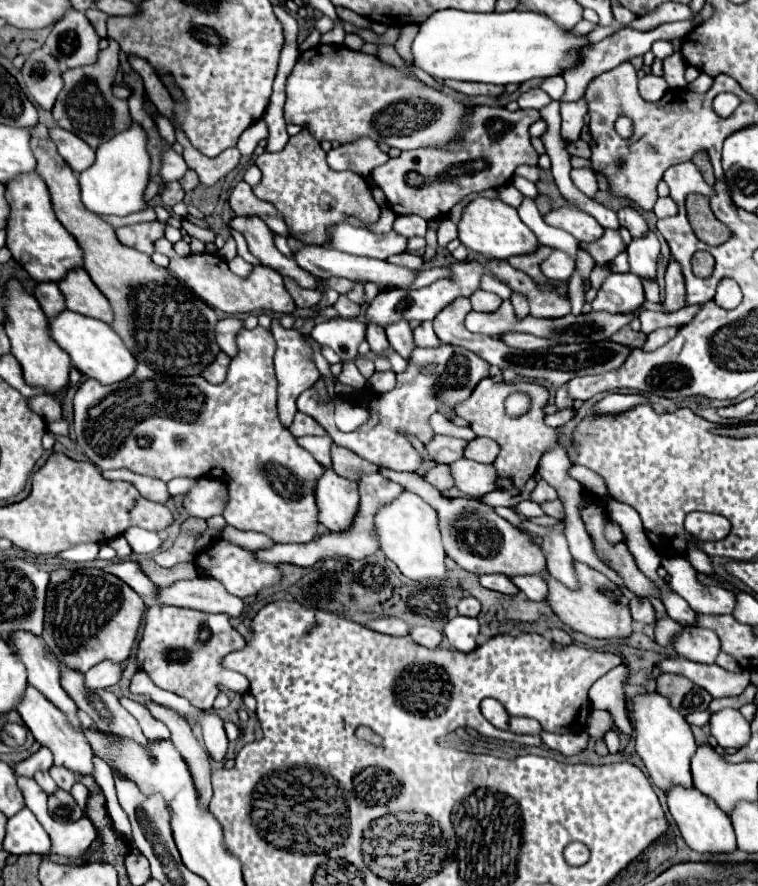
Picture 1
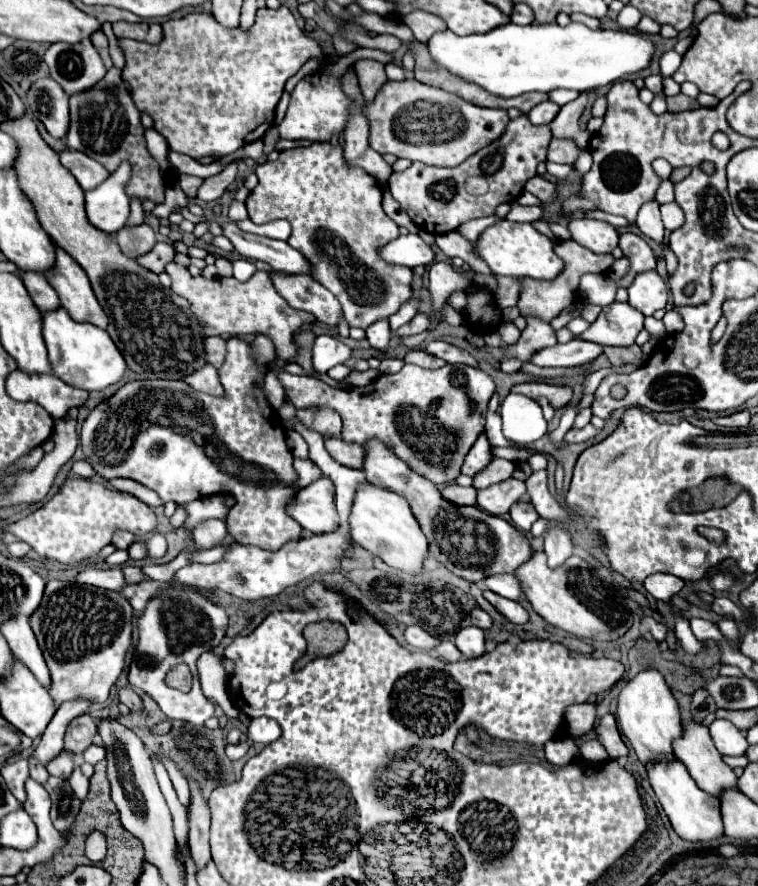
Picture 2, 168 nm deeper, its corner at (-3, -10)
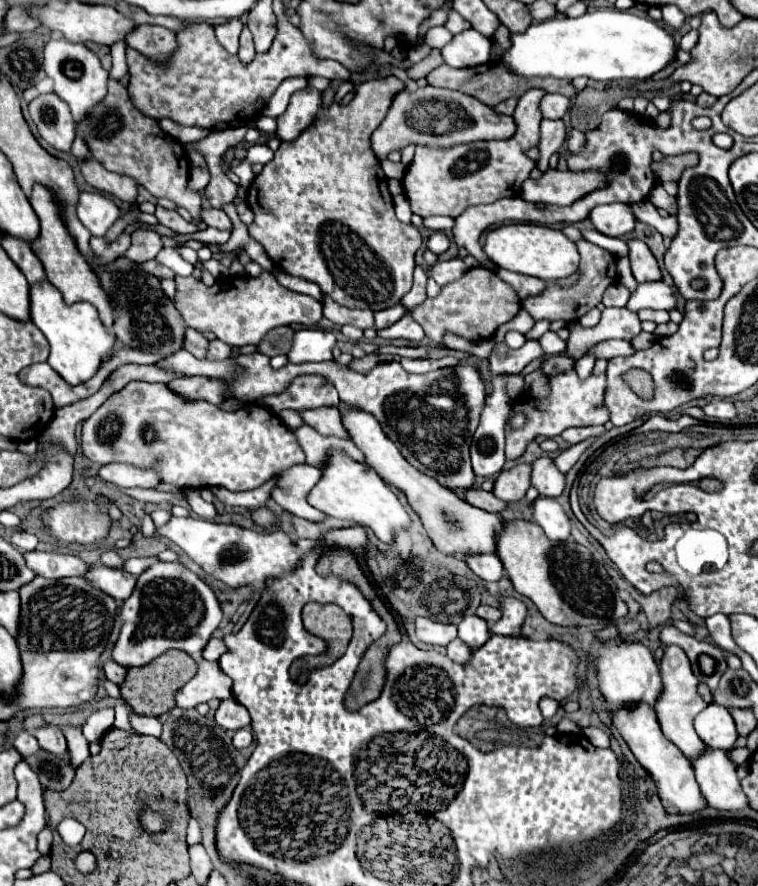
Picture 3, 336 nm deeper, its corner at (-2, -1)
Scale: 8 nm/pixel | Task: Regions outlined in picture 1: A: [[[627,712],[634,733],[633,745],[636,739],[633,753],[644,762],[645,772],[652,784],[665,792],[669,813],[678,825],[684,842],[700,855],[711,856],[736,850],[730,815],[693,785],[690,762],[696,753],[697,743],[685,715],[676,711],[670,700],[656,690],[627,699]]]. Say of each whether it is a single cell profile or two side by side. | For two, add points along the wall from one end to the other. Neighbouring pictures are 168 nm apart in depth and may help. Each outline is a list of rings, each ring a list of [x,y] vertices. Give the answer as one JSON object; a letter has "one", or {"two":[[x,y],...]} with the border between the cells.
{"A":{"two":[[692,785],[676,785],[670,787],[665,793]]}}

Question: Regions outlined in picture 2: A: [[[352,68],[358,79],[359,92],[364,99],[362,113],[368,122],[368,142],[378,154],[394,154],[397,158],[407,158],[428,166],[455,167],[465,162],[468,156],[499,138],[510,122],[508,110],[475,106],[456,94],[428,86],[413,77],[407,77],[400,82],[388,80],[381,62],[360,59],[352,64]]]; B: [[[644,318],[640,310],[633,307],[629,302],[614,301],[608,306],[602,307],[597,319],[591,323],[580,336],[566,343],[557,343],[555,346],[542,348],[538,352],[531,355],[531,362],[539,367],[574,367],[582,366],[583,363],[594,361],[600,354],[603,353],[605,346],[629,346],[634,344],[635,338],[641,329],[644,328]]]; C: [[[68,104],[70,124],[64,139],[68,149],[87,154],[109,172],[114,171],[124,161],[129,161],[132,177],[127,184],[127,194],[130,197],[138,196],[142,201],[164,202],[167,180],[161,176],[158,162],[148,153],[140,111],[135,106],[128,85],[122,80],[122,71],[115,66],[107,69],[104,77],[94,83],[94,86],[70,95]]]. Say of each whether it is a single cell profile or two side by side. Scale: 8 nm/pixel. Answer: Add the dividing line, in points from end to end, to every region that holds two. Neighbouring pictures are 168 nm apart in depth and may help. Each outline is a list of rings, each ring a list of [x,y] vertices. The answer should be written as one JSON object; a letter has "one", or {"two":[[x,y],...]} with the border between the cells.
{"A":{"two":[[388,80],[378,88],[370,101],[364,101]]},"B":{"two":[[579,336],[592,341],[604,346]]},"C":"one"}

